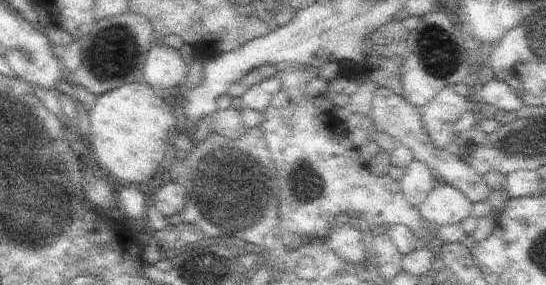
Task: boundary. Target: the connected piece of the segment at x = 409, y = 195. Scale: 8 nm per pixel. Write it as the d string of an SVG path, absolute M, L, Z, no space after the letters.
M411 161L403 173L403 179L399 181L399 187L403 191L405 201L417 209L425 201L425 197L437 187L437 179L433 177L429 165L421 161Z

